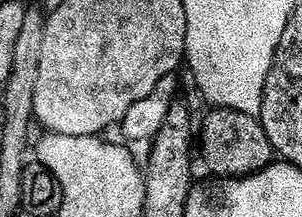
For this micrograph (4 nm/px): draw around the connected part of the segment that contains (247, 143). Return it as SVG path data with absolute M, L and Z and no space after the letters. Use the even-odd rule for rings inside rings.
M214 109L211 115L200 123L200 149L202 159L211 171L211 176L219 179L243 179L245 175L257 175L275 162L276 152L268 133L264 133L261 118L246 113Z

